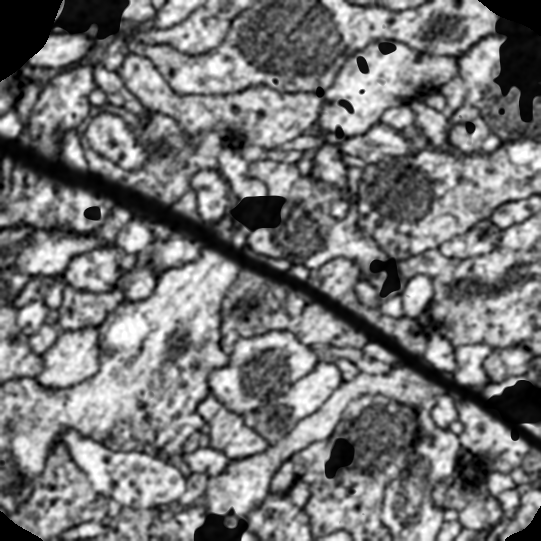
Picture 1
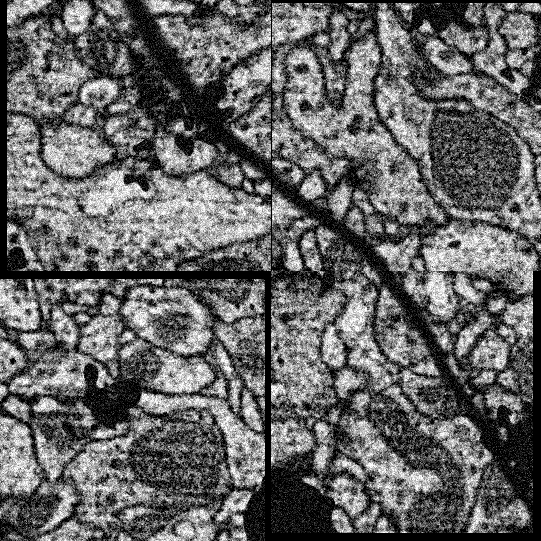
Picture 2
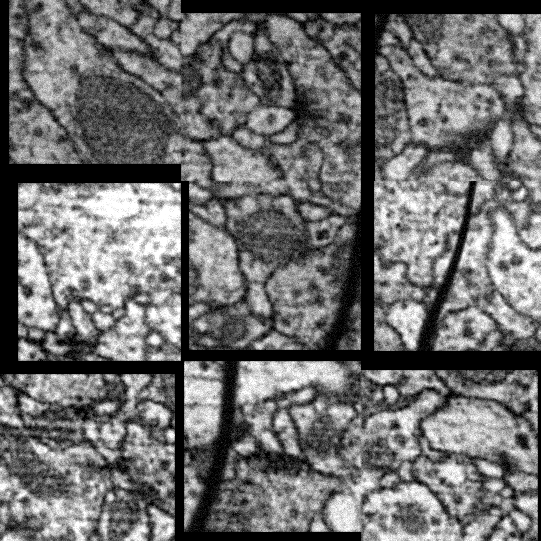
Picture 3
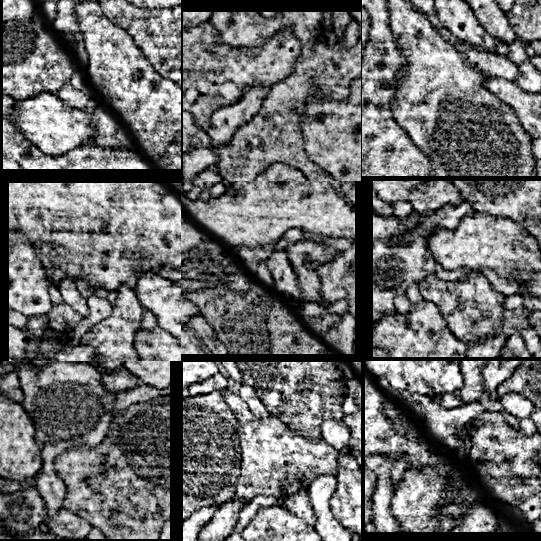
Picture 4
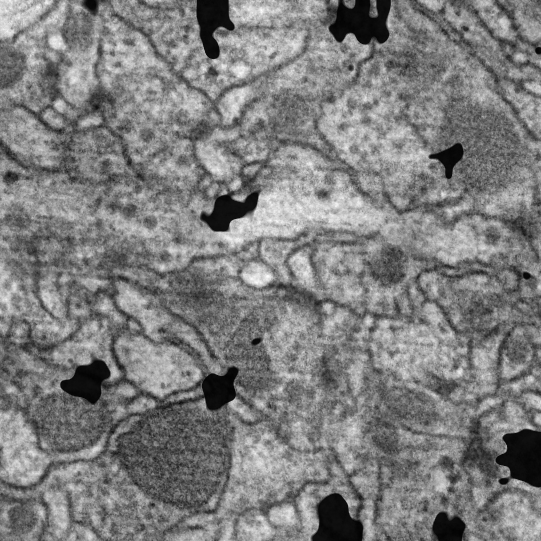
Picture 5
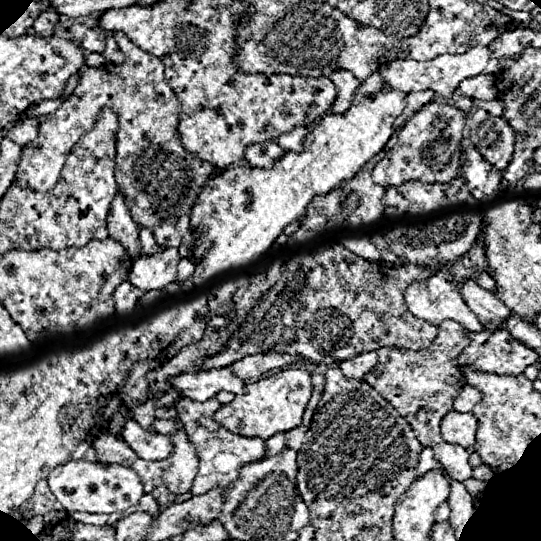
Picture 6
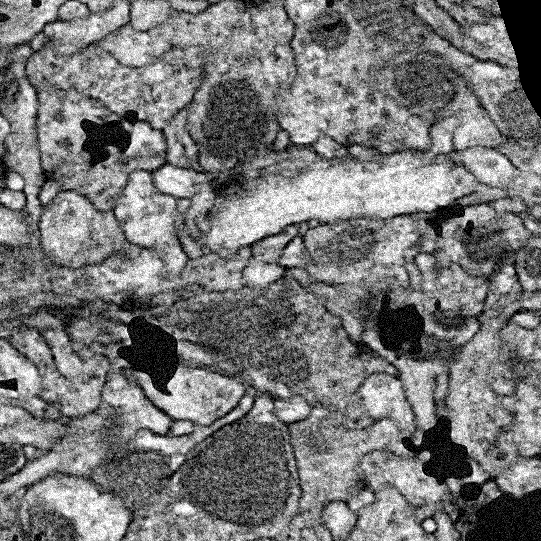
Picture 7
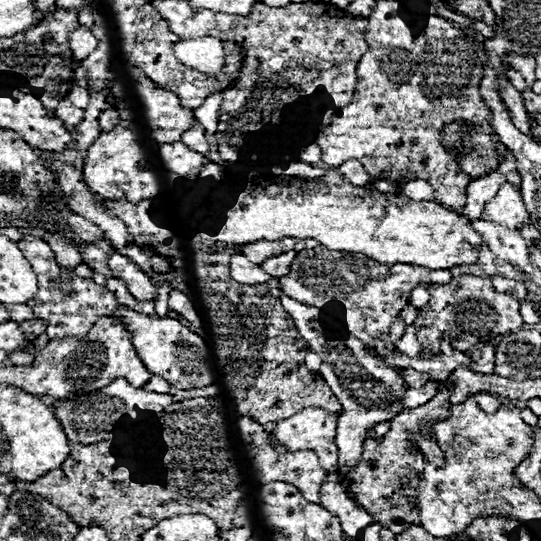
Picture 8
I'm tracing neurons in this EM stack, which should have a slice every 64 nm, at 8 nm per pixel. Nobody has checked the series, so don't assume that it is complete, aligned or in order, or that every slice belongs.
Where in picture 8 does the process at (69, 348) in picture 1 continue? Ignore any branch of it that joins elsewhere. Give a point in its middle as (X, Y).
(7, 108)

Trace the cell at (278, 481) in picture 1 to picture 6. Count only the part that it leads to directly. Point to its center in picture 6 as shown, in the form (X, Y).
(274, 446)

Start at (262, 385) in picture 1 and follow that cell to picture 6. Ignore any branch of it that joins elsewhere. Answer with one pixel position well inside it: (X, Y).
(198, 386)

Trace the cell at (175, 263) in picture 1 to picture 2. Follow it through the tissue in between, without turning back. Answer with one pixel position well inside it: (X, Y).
(232, 175)

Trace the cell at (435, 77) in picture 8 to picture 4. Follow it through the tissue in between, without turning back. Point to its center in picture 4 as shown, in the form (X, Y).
(352, 138)

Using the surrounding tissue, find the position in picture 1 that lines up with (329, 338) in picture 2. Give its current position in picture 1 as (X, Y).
(364, 295)

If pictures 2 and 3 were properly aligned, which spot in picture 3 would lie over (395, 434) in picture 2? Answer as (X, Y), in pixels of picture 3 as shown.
(19, 463)

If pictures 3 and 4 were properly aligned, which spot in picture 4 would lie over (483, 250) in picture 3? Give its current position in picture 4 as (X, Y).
(290, 104)

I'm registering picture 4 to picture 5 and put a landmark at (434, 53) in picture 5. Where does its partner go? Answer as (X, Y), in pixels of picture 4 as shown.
(429, 53)

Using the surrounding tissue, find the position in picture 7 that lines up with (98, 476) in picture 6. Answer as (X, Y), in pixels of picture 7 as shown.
(10, 360)

